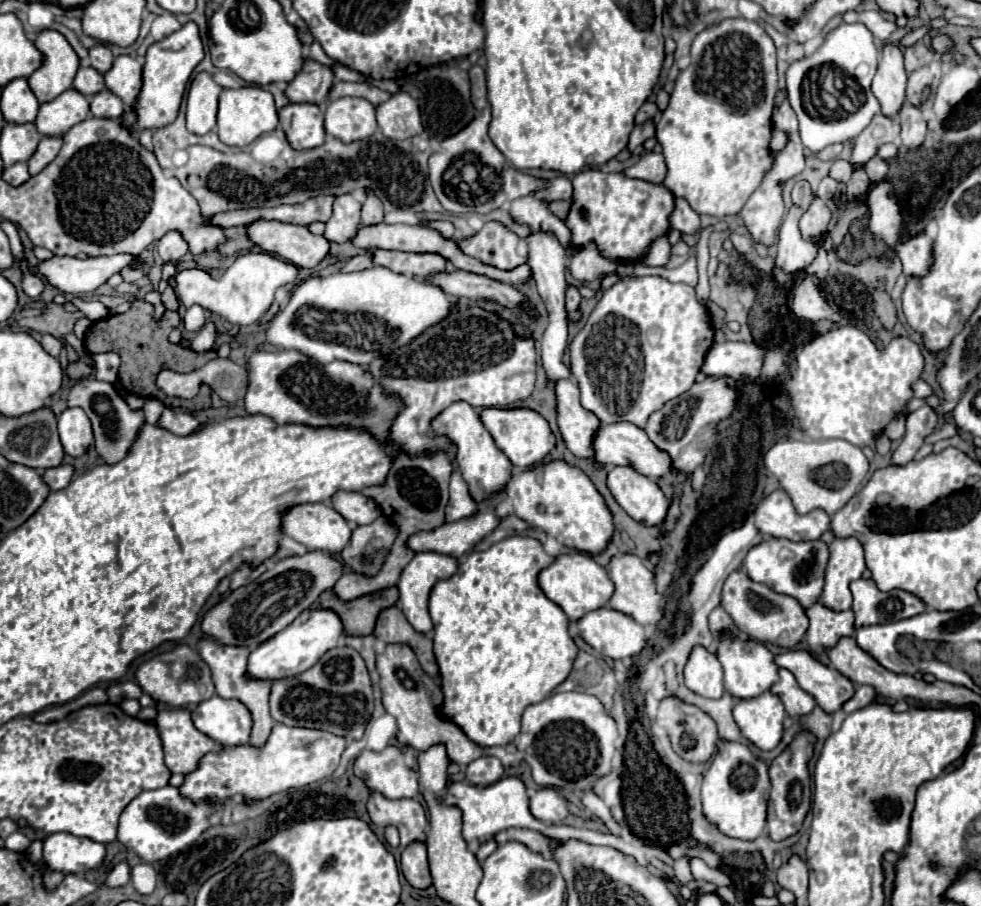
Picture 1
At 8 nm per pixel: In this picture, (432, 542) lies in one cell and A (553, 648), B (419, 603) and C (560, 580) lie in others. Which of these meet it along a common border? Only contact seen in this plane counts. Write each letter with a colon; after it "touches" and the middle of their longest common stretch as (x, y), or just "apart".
A: touches (466, 554)
B: touches (439, 552)
C: apart

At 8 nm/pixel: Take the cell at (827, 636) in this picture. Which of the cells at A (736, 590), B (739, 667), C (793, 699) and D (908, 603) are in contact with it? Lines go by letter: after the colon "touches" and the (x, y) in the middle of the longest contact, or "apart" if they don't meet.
A: touches (807, 623)
B: apart
C: apart
D: touches (853, 618)

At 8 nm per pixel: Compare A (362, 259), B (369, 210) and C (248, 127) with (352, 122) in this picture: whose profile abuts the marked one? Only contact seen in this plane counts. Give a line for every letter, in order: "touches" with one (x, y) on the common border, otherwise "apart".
A: apart
B: apart
C: apart

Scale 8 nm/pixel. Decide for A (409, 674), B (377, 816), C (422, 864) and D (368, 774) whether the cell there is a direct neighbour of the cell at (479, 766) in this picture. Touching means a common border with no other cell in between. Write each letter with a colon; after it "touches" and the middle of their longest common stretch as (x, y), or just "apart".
A: touches (472, 760)
B: apart
C: apart
D: apart

